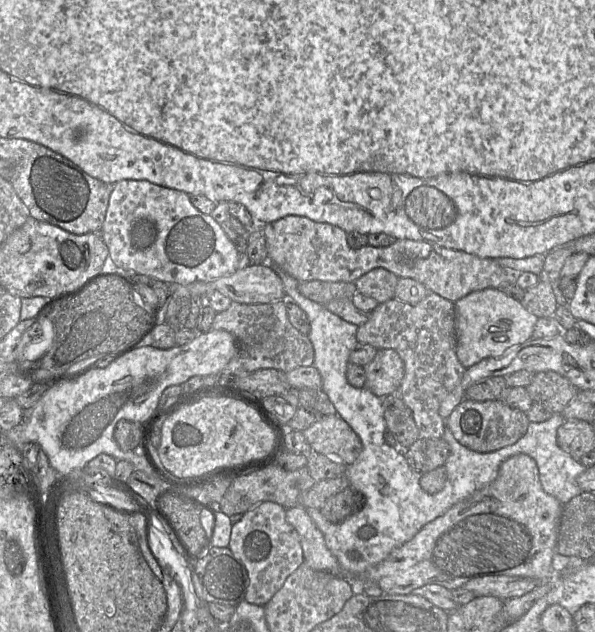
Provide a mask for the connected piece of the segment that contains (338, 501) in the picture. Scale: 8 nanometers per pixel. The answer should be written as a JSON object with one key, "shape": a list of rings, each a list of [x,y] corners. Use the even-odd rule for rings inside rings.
{"shape":[[[352,487],[328,498],[320,508],[322,515],[332,523],[340,523],[359,512],[366,503],[366,497]]]}

